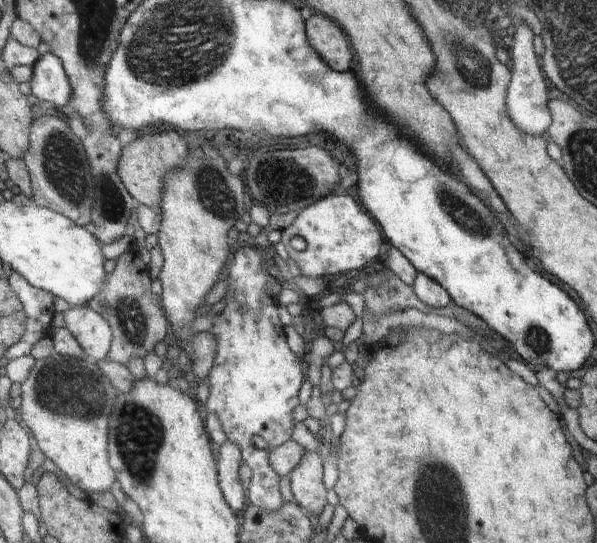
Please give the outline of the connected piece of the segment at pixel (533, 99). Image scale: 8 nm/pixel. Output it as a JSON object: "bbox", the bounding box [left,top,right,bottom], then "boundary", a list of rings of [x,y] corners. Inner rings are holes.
{"bbox":[507,20,552,136],"boundary":[[[518,20],[511,27],[509,33],[514,41],[513,46],[509,49],[512,57],[510,65],[514,67],[513,82],[509,84],[509,98],[507,99],[510,117],[513,118],[514,124],[522,132],[526,132],[530,136],[544,135],[552,124],[552,116],[548,108],[548,90],[546,90],[546,82],[544,81],[545,75],[542,74],[536,58],[537,55],[534,53],[532,41],[535,33],[522,20]]]}

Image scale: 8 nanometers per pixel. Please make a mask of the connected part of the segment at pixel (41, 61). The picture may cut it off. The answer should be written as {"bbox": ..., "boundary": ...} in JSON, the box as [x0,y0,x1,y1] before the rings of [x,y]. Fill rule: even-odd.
{"bbox":[32,51,73,113],"boundary":[[[50,51],[39,56],[34,65],[34,78],[32,79],[32,93],[36,98],[51,102],[59,111],[69,113],[68,107],[73,100],[73,85],[68,73],[61,64],[60,58]]]}

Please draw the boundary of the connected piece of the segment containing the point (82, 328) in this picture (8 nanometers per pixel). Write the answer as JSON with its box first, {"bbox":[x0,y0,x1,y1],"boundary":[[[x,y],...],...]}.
{"bbox":[64,305,113,360],"boundary":[[[87,305],[70,307],[64,313],[68,332],[78,341],[90,360],[103,360],[112,348],[113,329],[109,321]]]}

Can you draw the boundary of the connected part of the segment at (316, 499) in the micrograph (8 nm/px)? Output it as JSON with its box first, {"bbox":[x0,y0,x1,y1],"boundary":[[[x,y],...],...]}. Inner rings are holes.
{"bbox":[290,448,326,512],"boundary":[[[304,448],[298,466],[290,472],[290,486],[296,503],[303,511],[320,512],[326,504],[326,491],[322,484],[322,464],[316,451]]]}

